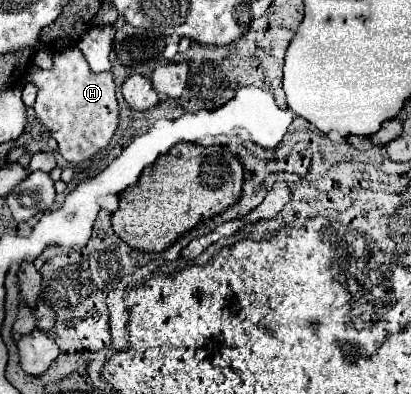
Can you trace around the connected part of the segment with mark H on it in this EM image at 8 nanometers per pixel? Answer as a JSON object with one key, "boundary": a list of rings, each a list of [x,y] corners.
{"boundary":[[[69,47],[61,53],[57,53],[55,57],[55,65],[49,71],[37,69],[29,81],[35,83],[39,87],[37,93],[37,101],[33,105],[39,121],[49,129],[51,137],[59,143],[59,153],[73,165],[79,165],[87,159],[91,159],[95,153],[99,153],[101,149],[105,149],[111,143],[111,137],[115,135],[117,127],[119,127],[119,103],[115,97],[115,83],[113,83],[113,75],[111,73],[93,73],[89,71],[89,65],[81,53],[79,47]]]}

